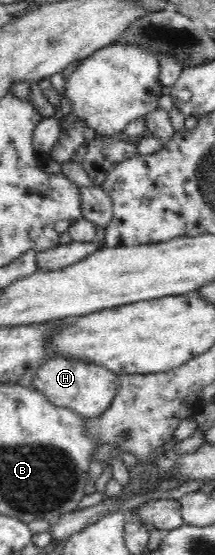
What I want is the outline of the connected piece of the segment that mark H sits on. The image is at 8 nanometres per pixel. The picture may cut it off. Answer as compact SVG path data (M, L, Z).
M62 355L48 356L35 371L32 384L37 392L56 407L71 409L82 417L104 414L120 387L119 375L115 372L93 362Z

